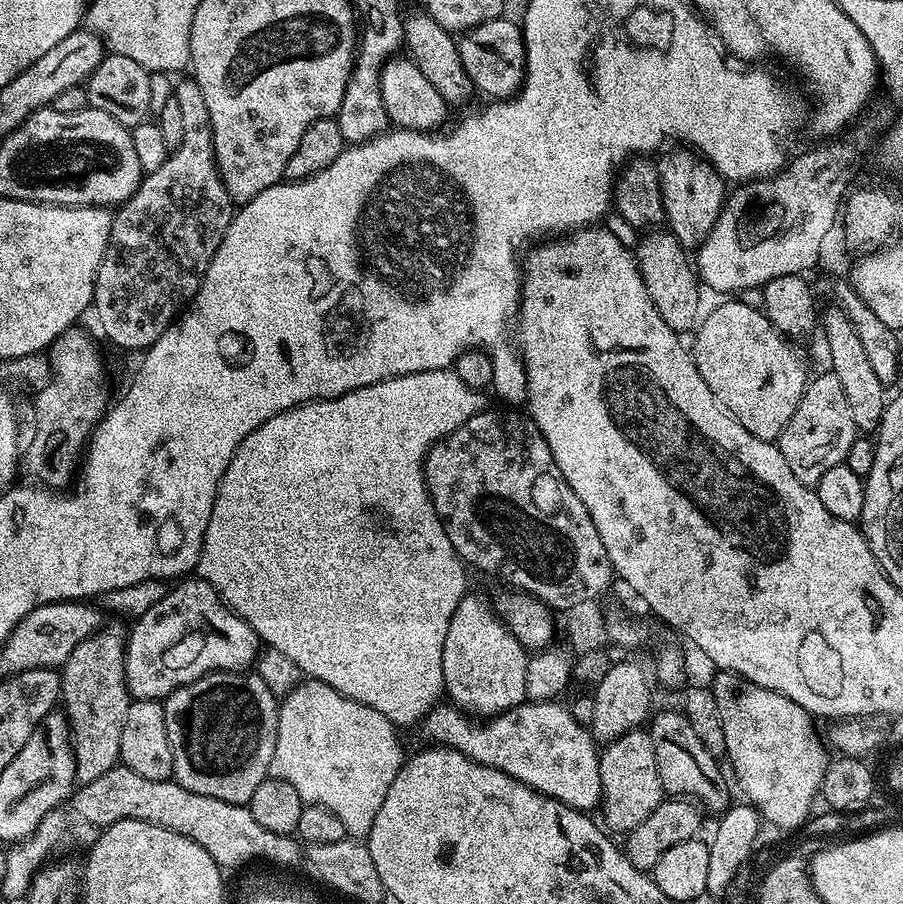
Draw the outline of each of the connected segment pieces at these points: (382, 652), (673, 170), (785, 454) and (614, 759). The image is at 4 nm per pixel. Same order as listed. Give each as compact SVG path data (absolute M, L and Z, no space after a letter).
M443 368L442 370L426 370L425 372L415 372L405 376L395 376L377 384L362 386L358 390L350 390L346 394L335 396L329 400L312 400L309 404L299 404L297 408L291 408L274 418L270 418L265 424L258 426L258 430L246 434L246 438L238 446L234 458L230 458L230 466L226 466L226 474L222 474L222 482L216 491L214 506L210 510L210 522L206 526L202 550L194 569L195 575L199 579L212 585L212 589L224 599L224 603L228 605L231 612L238 614L256 631L256 637L260 641L267 647L278 650L281 654L286 654L286 657L290 658L291 662L294 662L301 674L313 680L321 680L326 686L333 687L338 694L344 695L346 699L353 699L354 702L364 703L368 707L373 707L374 710L384 714L390 723L395 726L402 726L402 724L419 725L424 717L427 716L429 710L441 703L442 697L445 695L444 675L442 674L442 646L446 646L446 630L450 630L450 618L454 618L454 610L458 610L458 602L462 602L462 598L469 591L467 576L469 573L466 571L466 565L460 559L460 555L454 550L454 546L450 546L450 538L446 538L446 530L442 526L442 522L432 505L432 499L424 481L424 459L428 451L442 437L448 436L454 430L458 430L458 426L465 424L471 416L477 416L478 413L485 411L484 396L485 393L483 391L466 386L466 382L462 382L462 378L458 378L458 374L452 368Z
M687 146L677 149L677 152L665 151L659 157L661 160L658 160L664 218L667 231L672 232L674 238L678 238L680 245L689 250L696 250L704 243L710 230L714 230L714 222L718 222L720 212L724 209L726 181L699 152Z
M824 370L821 376L813 375L808 381L807 388L802 394L802 402L798 402L798 410L794 410L794 418L786 422L782 434L778 438L778 447L782 458L786 458L786 466L790 466L794 478L798 482L814 486L830 470L830 466L844 463L850 446L856 440L858 429L854 418L850 418L850 406L846 406L846 394L842 394L842 382L830 370Z
M644 730L626 732L617 740L607 741L599 757L601 801L598 808L599 811L604 811L603 823L613 833L630 833L634 826L638 826L638 822L650 818L650 814L654 814L654 810L666 798L664 787L658 778L658 762L654 758L652 739Z

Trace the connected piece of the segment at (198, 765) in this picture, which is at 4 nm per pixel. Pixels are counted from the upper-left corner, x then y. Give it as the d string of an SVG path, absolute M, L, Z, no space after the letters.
M247 671L207 672L202 678L173 690L162 703L166 738L172 751L172 776L176 783L186 786L186 790L194 790L194 794L222 798L222 802L231 804L248 805L254 798L254 790L269 779L278 734L278 697L270 692L262 678Z

